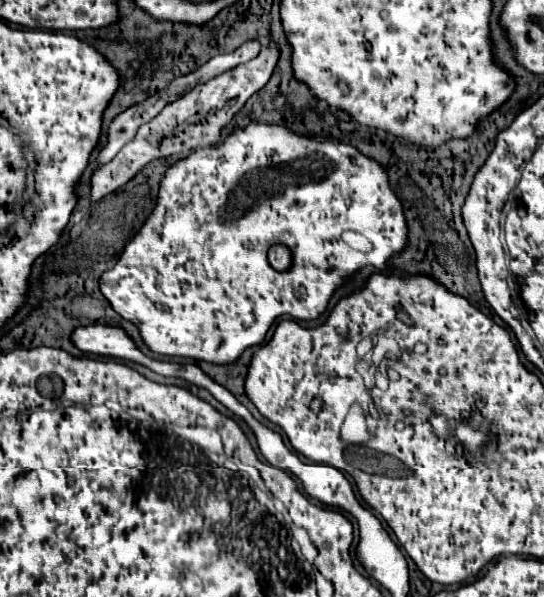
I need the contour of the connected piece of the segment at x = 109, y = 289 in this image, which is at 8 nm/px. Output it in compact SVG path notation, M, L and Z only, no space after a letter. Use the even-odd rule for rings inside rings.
M251 123L245 127L235 127L235 131L219 147L197 149L189 157L179 159L165 171L165 175L159 183L159 195L157 195L157 203L155 203L151 215L145 219L143 227L135 233L131 243L123 249L117 265L99 277L99 291L117 315L121 315L125 321L131 321L139 329L143 343L153 353L169 355L169 357L191 357L191 359L201 359L201 361L215 363L215 365L233 365L239 361L239 357L243 355L245 349L249 349L251 345L261 345L265 341L265 335L277 317L289 315L295 321L319 319L319 315L327 309L329 299L333 297L335 289L339 289L345 279L353 277L361 267L367 267L367 265L373 265L375 269L385 271L387 261L395 253L403 251L405 243L407 243L407 223L405 223L405 213L403 213L401 201L389 185L387 169L383 169L375 159L359 153L349 143L341 143L341 141L327 139L327 137L297 135L289 127L281 127L281 125ZM347 229L367 237L369 243L373 243L373 251L363 253L363 251L351 249L341 237ZM271 245L285 245L291 249L293 261L287 271L277 271L269 265L267 251Z

